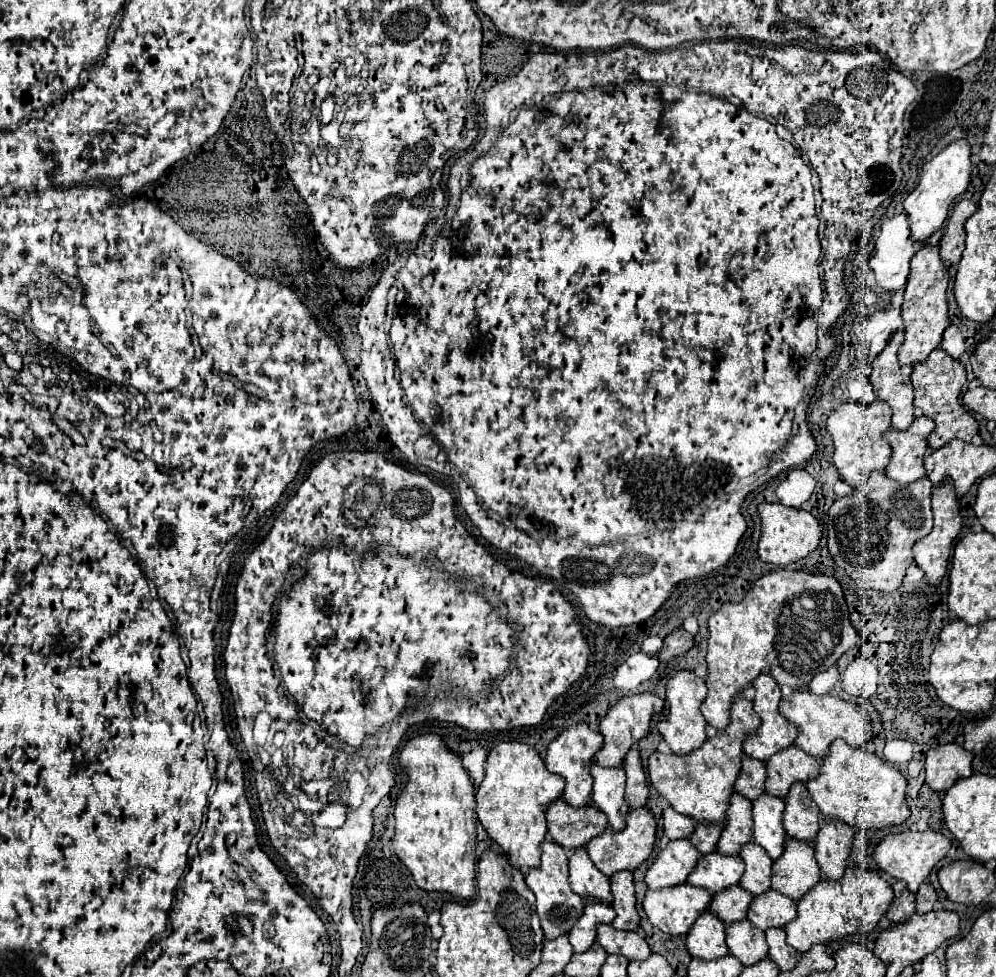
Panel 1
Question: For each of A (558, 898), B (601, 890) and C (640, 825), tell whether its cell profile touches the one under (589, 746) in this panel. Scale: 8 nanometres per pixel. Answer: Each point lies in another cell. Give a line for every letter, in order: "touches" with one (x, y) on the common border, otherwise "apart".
A: apart
B: apart
C: apart

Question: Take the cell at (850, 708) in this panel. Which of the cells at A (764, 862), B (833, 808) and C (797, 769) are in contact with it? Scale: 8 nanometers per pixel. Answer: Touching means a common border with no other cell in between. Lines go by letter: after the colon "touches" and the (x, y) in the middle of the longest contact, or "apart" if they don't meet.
A: apart
B: touches (845, 741)
C: touches (806, 751)

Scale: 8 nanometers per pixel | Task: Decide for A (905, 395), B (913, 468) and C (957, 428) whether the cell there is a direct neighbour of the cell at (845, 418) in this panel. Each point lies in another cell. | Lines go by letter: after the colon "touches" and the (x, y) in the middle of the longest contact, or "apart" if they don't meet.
A: touches (890, 409)
B: touches (890, 447)
C: apart

